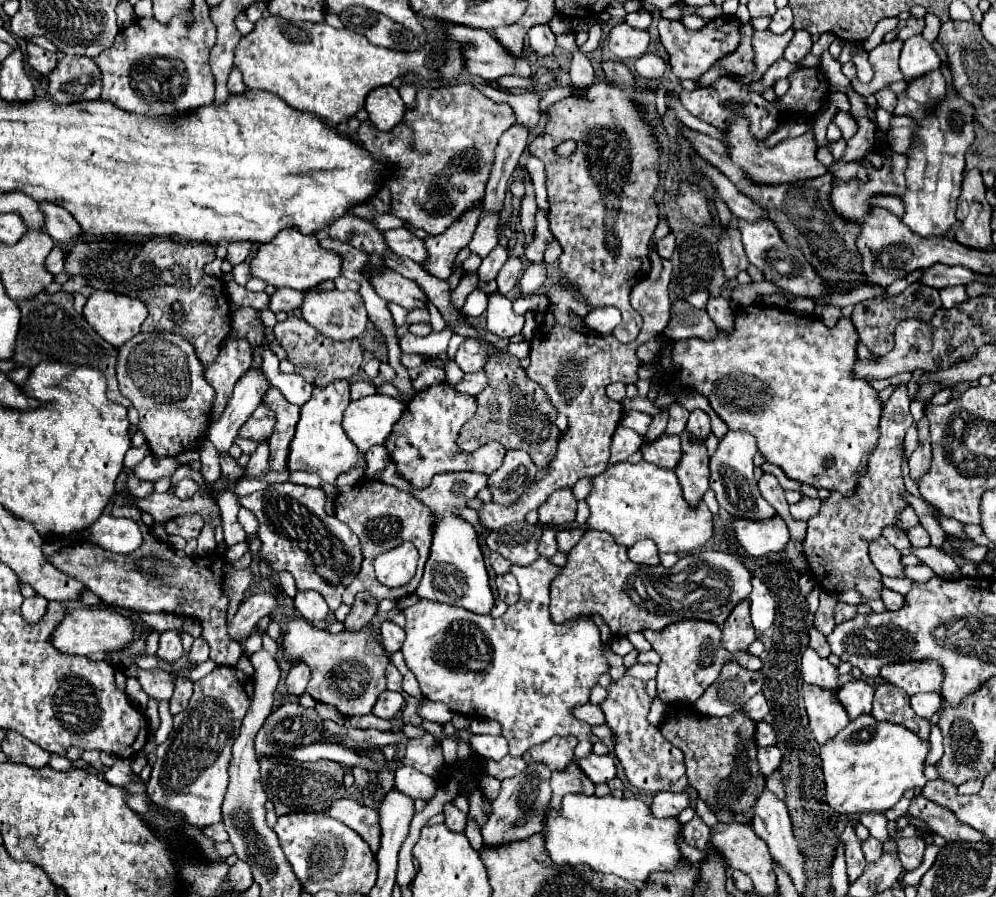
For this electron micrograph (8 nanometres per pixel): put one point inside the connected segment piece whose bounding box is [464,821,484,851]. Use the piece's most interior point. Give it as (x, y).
(472, 830)

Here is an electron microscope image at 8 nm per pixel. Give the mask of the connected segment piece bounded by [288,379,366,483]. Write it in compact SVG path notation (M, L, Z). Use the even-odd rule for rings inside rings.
M338 379L326 387L314 387L312 399L302 405L300 421L296 427L296 435L290 443L290 459L288 469L302 469L310 473L318 473L322 481L334 483L340 473L346 473L354 467L362 467L366 473L366 455L350 443L346 431L342 431L342 415L350 401L350 381Z

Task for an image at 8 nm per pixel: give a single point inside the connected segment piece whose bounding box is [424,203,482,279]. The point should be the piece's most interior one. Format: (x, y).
(443, 248)

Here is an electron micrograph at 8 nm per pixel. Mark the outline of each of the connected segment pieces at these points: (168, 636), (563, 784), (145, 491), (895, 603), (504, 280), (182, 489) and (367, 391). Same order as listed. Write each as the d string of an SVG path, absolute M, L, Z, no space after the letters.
M166 631L160 635L160 649L156 653L158 659L166 663L176 663L184 655L182 641L178 637L178 631Z
M570 763L566 767L566 771L552 775L552 801L550 801L550 805L560 811L562 797L568 793L584 793L584 795L594 793L594 783L590 783L586 773L576 763Z
M124 469L128 473L128 487L130 487L130 493L136 495L136 497L146 497L146 495L152 495L154 491L154 483L150 481L140 481L138 477L134 477L132 471Z
M890 589L882 591L882 601L886 603L886 609L888 609L888 611L898 611L898 607L902 607L904 599L906 599L906 597L900 595L898 591L890 591Z
M510 257L510 259L504 263L504 267L500 269L498 277L496 277L498 291L500 291L502 295L508 295L508 293L516 287L516 283L518 283L520 277L522 277L522 261L520 261L518 257Z
M182 479L180 483L178 483L178 487L176 487L176 495L180 497L180 499L190 499L190 495L194 495L196 491L200 491L200 485L194 481L194 479Z
M354 381L352 383L352 401L366 397L366 395L374 395L376 393L376 385L370 381Z

